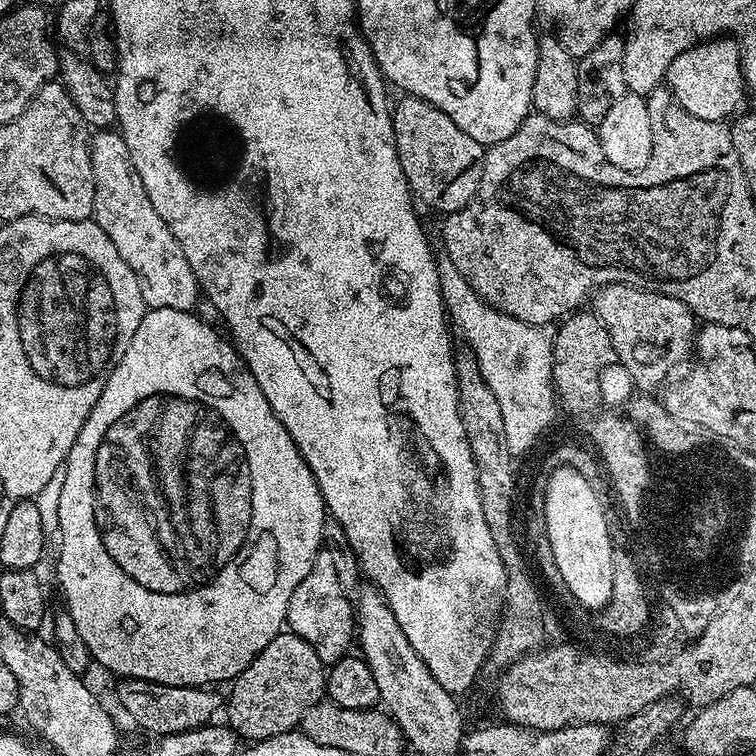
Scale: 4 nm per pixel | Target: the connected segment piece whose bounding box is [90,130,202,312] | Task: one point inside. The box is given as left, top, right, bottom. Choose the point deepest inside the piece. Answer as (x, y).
(120, 206)

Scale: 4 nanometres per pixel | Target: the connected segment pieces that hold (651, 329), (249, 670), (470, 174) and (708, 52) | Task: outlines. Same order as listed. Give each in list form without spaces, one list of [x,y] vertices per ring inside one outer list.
[[[606,284],[596,289],[590,300],[591,311],[606,326],[616,351],[616,360],[630,370],[633,385],[648,394],[656,388],[694,348],[698,321],[678,298],[648,292],[629,284]]]
[[[284,630],[231,681],[230,688],[232,693],[226,696],[227,723],[237,737],[245,736],[248,742],[274,738],[293,731],[306,710],[325,699],[326,665],[314,654],[310,642]]]
[[[407,94],[399,98],[392,108],[392,129],[398,162],[413,197],[441,214],[462,210],[475,200],[482,182],[485,145],[474,142],[466,130],[458,130],[453,120],[430,102]]]
[[[713,38],[678,54],[668,67],[666,87],[686,114],[694,114],[694,118],[703,120],[727,121],[737,111],[735,108],[740,99],[746,96],[740,45],[732,38]]]

